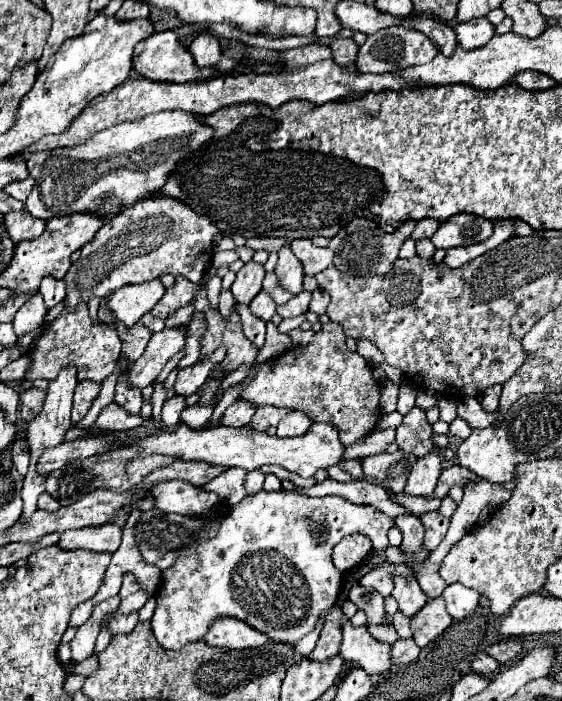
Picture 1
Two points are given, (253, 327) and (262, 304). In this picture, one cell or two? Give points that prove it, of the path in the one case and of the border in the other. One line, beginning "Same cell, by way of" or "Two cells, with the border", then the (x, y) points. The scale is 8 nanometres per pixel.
Two cells, with the border (249, 305), (252, 314), (255, 314), (258, 318), (261, 318), (262, 320), (264, 320), (264, 322), (267, 322)

